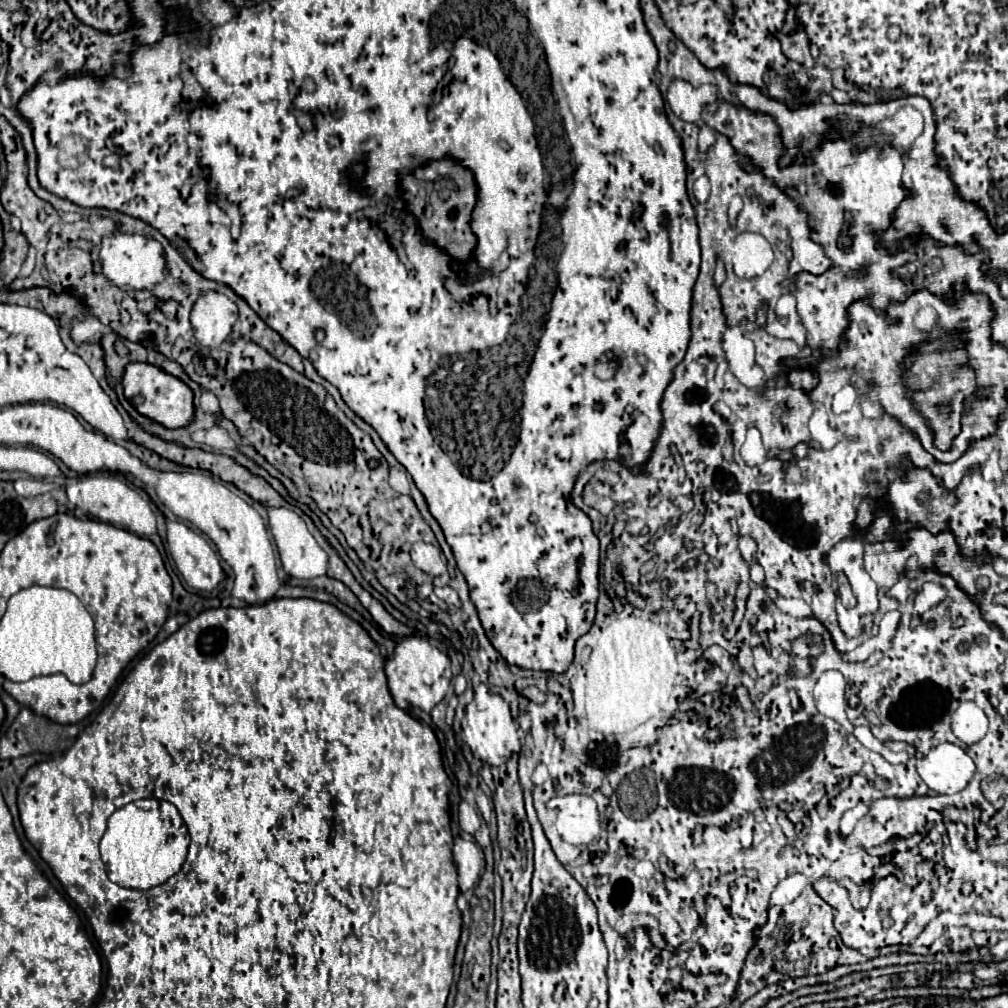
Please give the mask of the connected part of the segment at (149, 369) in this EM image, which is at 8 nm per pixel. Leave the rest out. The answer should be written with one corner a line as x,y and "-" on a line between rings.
144,362
128,364
122,376
122,386
124,386
124,396
132,402
132,406
140,414
162,424
164,428
182,428
192,420
192,414
194,414
192,390
178,378
166,374
164,370
152,364
144,364

